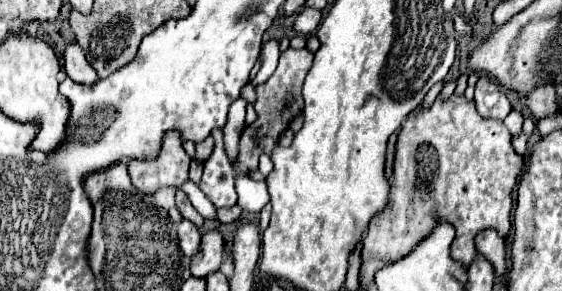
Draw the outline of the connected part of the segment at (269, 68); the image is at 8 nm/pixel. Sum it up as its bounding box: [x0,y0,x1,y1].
[250,40,280,88]

